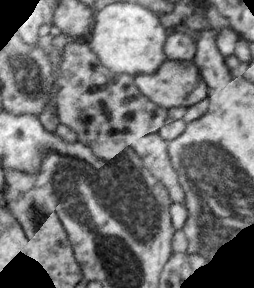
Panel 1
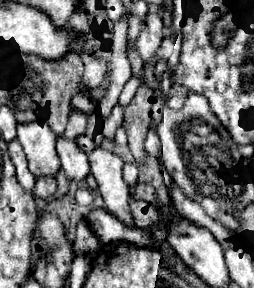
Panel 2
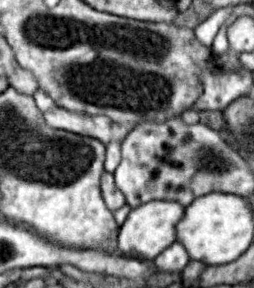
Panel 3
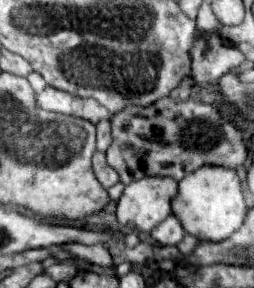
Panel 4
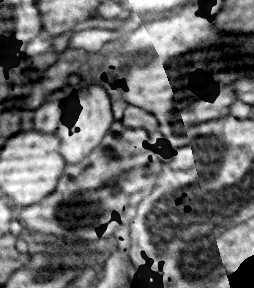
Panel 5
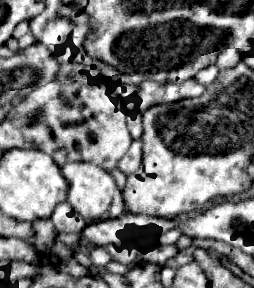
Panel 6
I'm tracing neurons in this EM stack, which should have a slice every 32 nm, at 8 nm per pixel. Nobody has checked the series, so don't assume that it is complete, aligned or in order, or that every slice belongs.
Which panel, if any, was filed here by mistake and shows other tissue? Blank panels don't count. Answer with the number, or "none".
2

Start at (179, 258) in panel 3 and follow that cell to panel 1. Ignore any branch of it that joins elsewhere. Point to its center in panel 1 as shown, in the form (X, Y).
(179, 45)

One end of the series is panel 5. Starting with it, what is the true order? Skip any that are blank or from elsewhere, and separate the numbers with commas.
5, 4, 3, 6, 1

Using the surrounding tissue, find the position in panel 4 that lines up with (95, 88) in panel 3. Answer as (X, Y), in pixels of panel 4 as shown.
(83, 70)

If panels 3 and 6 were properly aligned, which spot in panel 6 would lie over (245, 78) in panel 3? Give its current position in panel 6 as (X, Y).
(38, 27)

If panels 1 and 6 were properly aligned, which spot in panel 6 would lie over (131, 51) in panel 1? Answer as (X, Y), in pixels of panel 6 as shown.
(41, 181)

